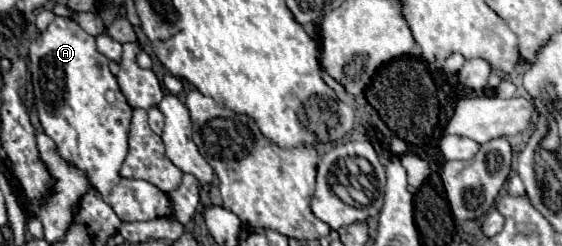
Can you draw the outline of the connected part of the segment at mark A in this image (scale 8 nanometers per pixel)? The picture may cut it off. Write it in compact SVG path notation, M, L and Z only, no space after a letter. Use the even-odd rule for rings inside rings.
M56 17L44 33L38 35L36 41L30 45L30 73L32 85L36 95L36 109L38 119L44 127L44 133L56 143L58 153L68 163L82 169L90 185L106 199L106 203L116 211L122 221L150 221L156 217L166 217L172 213L172 205L168 195L154 187L148 181L124 179L120 175L122 161L128 153L128 127L132 117L132 107L126 103L124 95L120 93L116 77L108 69L108 59L98 53L96 39L88 35L72 17Z

